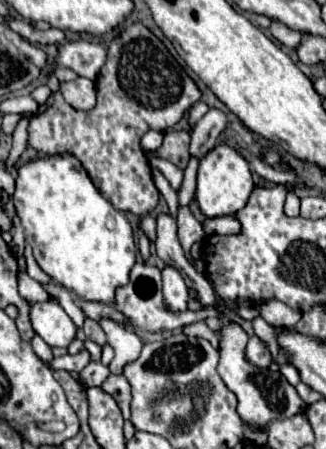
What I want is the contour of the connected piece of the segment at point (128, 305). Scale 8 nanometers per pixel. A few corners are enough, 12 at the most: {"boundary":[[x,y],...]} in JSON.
{"boundary":[[136,263],[114,305],[150,333],[198,321],[162,307],[160,271]]}

